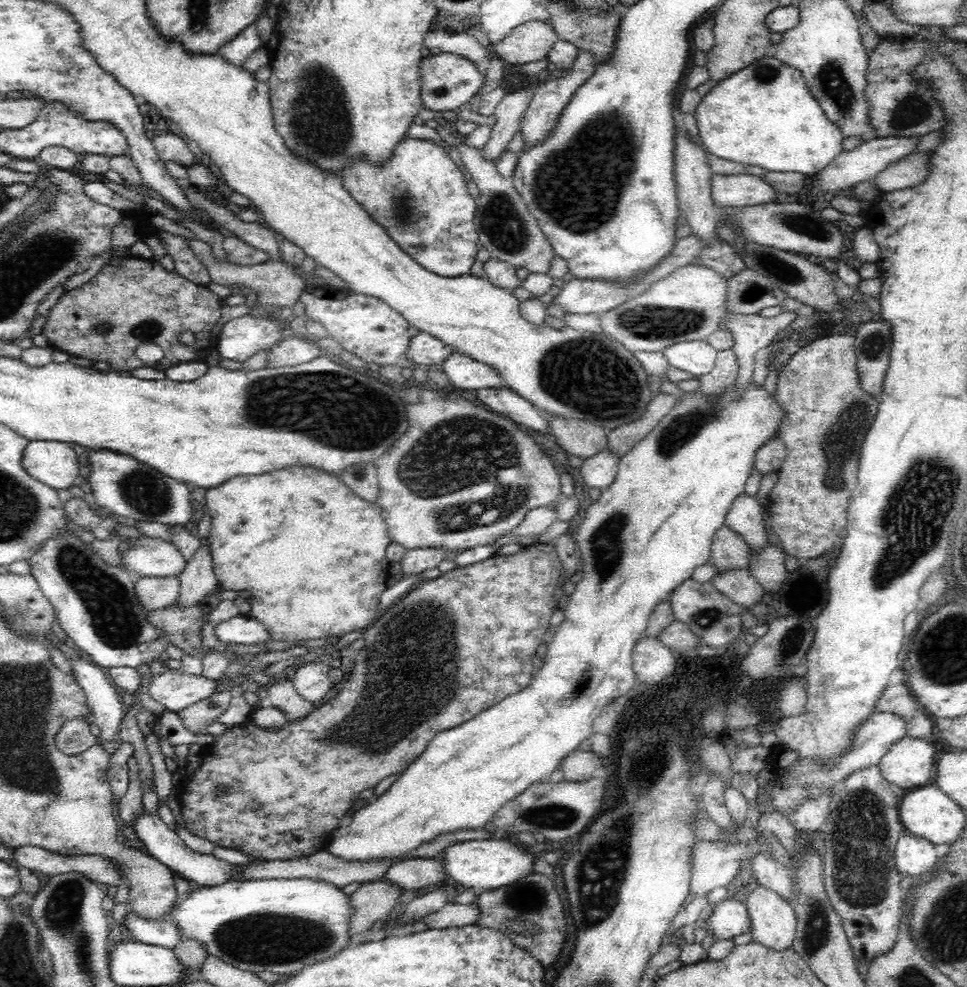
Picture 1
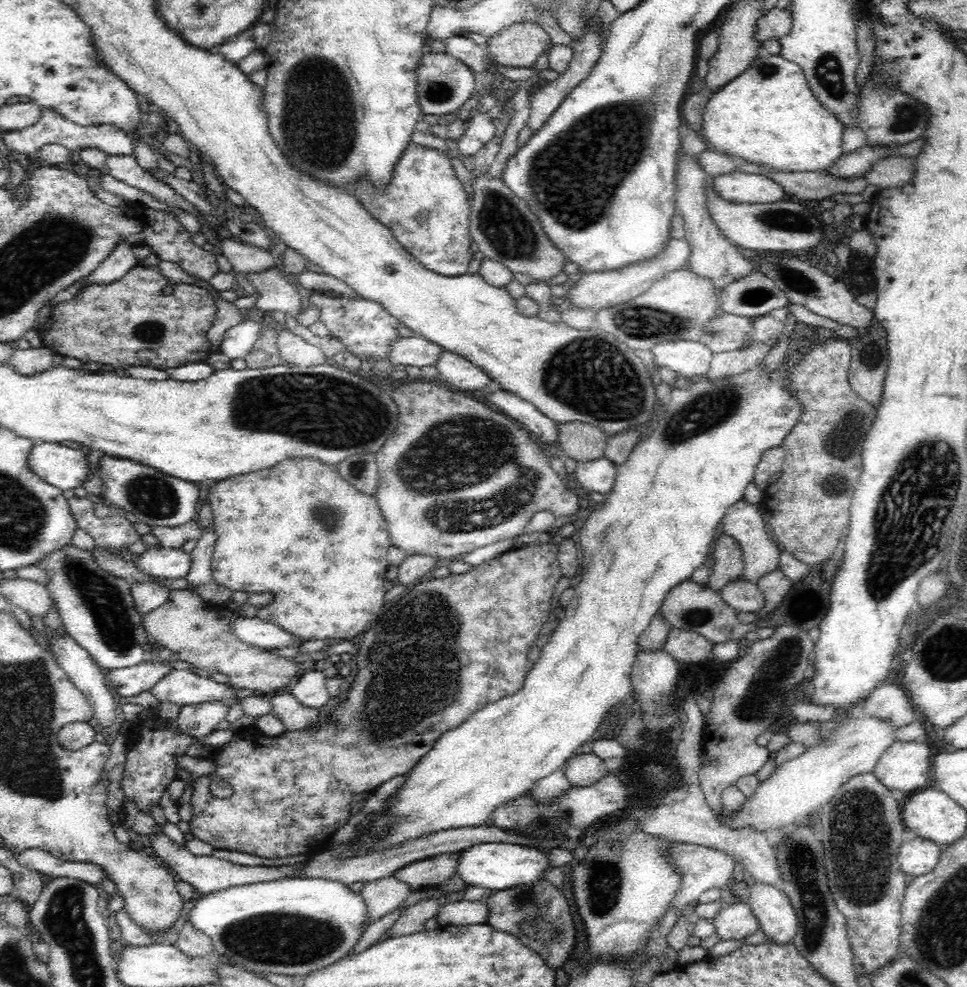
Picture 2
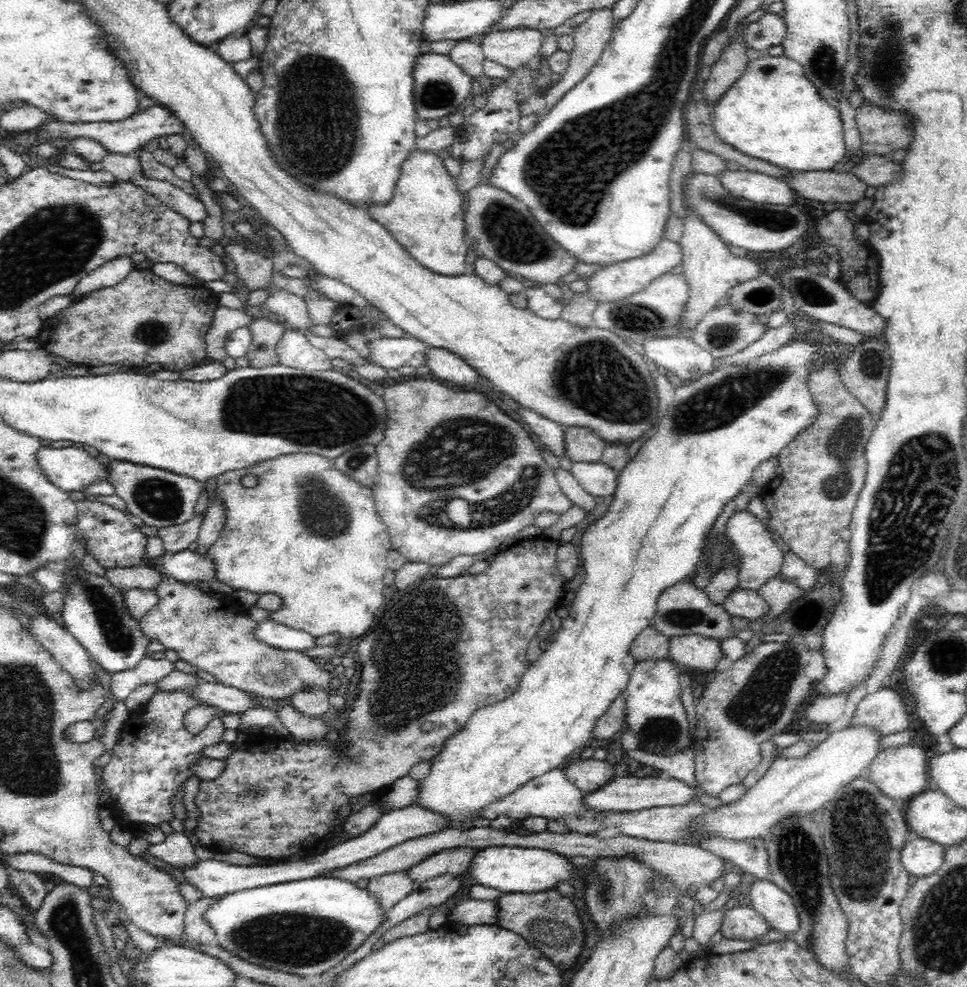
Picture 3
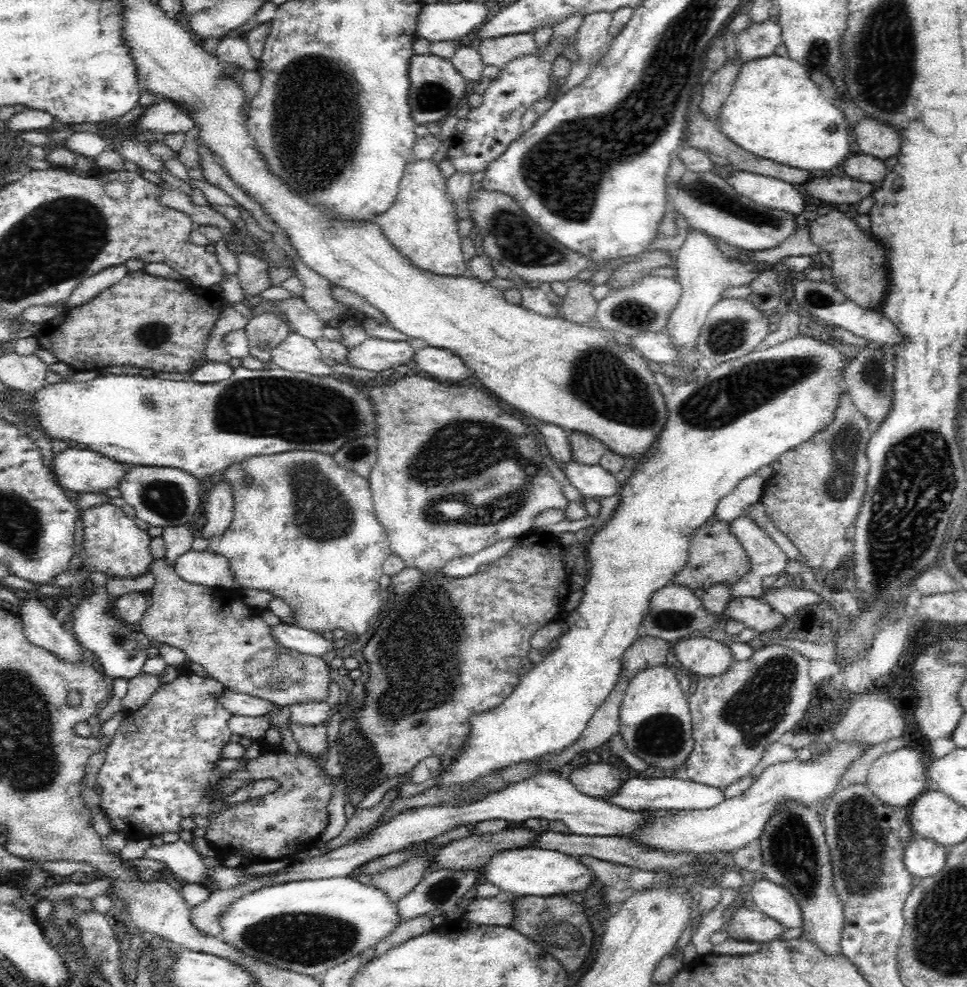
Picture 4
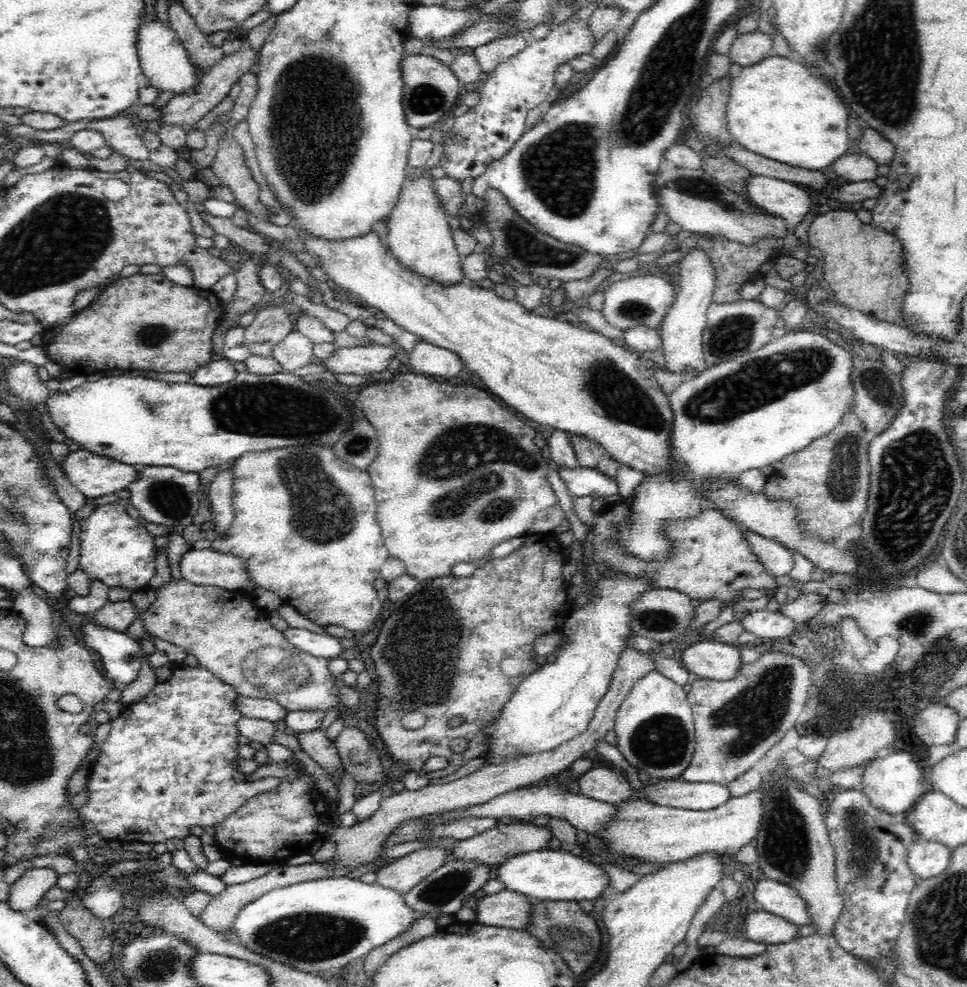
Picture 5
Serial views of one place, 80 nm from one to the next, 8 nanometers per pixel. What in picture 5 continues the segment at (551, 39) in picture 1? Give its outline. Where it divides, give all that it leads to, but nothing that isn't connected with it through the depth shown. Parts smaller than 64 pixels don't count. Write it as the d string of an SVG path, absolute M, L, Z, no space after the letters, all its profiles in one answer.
M516 35L496 38L473 49L473 55L480 63L482 72L491 73L499 64L506 62L526 48L531 39L528 35Z

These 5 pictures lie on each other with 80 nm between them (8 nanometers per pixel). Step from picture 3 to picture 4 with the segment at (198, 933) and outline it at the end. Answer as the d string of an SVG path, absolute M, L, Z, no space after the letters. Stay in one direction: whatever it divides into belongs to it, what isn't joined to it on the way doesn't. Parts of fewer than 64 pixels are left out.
M252 881L228 890L210 893L202 904L190 907L190 924L206 937L219 937L222 927L218 923L218 916L230 906L230 902L262 887L262 881Z

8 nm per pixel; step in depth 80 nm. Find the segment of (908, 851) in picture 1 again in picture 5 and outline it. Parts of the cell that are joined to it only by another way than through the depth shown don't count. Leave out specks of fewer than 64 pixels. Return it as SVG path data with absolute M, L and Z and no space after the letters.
M916 839L907 855L907 864L918 879L940 874L949 866L951 850L942 843Z

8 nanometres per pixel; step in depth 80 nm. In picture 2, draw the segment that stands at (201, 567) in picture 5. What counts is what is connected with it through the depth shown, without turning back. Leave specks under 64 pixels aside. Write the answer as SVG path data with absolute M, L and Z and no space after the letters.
M158 544L136 554L133 562L138 570L155 579L184 578L190 568L190 555L182 548L166 548Z

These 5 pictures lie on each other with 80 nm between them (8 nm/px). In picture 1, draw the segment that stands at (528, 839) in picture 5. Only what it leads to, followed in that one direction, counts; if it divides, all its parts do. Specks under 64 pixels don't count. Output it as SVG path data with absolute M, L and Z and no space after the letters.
M435 857L430 859L400 859L386 870L384 876L390 883L405 890L432 886L444 878L444 867Z

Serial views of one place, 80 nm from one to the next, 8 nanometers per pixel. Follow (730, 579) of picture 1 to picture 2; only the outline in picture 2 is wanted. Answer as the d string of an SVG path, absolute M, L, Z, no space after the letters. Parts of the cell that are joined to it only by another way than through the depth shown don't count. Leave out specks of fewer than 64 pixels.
M738 576L720 586L719 595L737 612L754 612L765 603L764 593L756 582L750 582L745 576Z

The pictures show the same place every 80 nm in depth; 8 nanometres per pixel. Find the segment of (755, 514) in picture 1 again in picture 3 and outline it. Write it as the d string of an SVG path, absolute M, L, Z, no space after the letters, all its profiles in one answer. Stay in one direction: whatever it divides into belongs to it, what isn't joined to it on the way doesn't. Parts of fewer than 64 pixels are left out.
M748 509L733 512L725 527L725 534L740 557L739 581L740 588L758 590L766 580L781 572L784 550L773 539L767 527Z

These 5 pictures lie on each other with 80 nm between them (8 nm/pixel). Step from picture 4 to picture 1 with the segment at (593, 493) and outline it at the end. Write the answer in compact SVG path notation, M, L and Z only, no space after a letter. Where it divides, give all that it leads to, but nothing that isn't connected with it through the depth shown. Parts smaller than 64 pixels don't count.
M605 447L600 452L594 453L582 464L582 478L589 488L604 489L610 486L617 472L620 456L616 456L609 448Z

